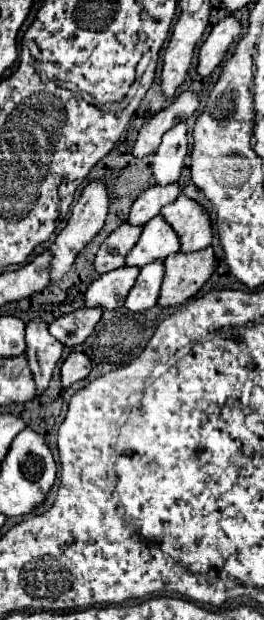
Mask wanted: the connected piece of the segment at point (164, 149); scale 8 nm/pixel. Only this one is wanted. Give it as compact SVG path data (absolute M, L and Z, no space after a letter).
M180 122L164 134L162 144L158 146L154 154L152 172L154 172L156 184L166 186L176 182L180 178L180 170L182 170L186 154L188 154L186 122Z

